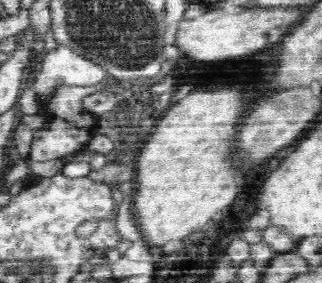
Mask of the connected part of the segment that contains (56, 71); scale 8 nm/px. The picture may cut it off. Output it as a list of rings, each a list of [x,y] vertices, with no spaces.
[[[58,44],[55,49],[45,51],[37,60],[35,78],[31,84],[38,92],[38,99],[43,104],[50,99],[50,93],[58,86],[91,86],[106,79],[108,72],[96,65],[92,60],[80,56],[72,48]]]

